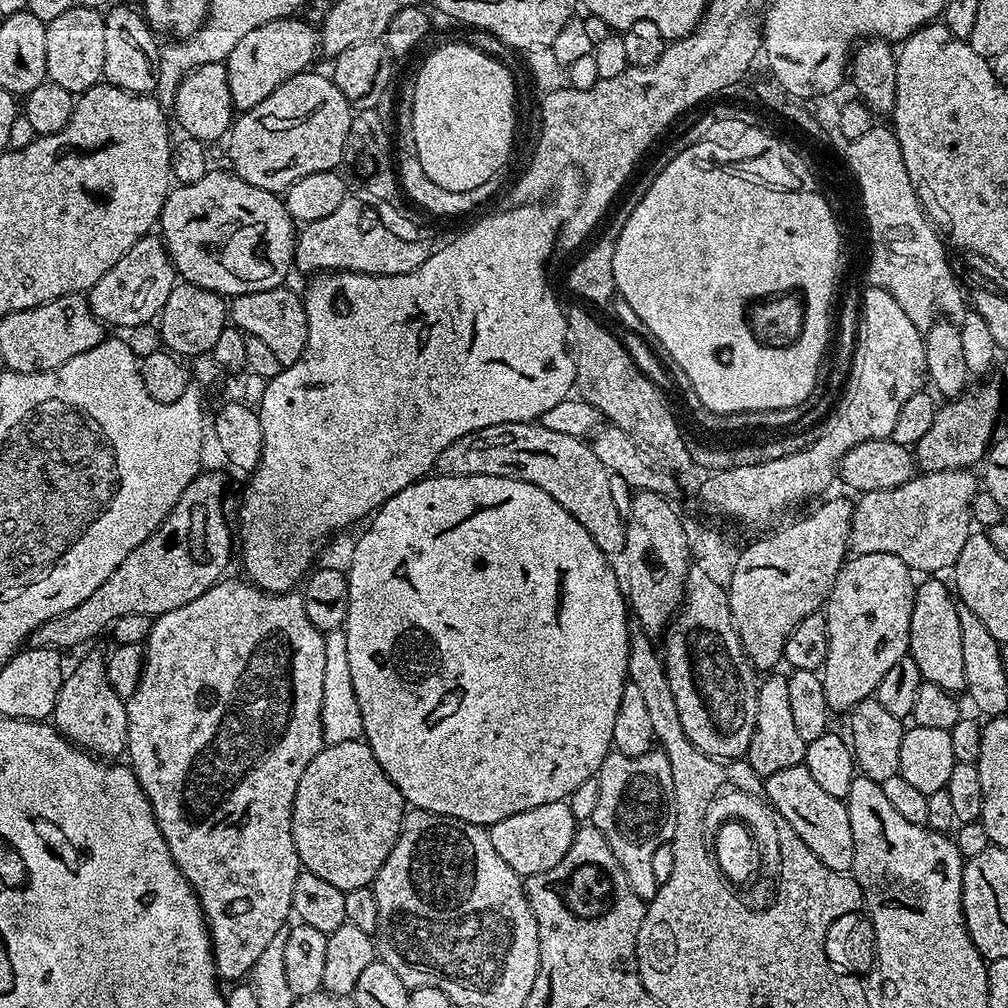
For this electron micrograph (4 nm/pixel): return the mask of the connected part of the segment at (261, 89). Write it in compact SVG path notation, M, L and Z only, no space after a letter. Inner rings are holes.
M285 18L266 22L266 26L258 26L258 30L250 30L234 50L230 50L226 61L230 98L237 113L250 110L262 102L262 98L270 98L282 82L294 78L300 72L313 67L312 59L318 56L318 36L304 20Z

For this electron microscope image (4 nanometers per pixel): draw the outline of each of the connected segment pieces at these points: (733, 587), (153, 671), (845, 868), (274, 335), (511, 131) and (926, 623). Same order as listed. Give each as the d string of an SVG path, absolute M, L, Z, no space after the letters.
M828 500L821 508L814 509L809 516L753 539L756 541L739 553L737 566L734 567L733 577L726 591L732 620L736 623L744 653L752 660L753 668L775 669L772 667L778 662L781 663L788 638L803 619L825 607L830 590L834 586L834 578L850 552L853 505L852 500Z
M221 579L202 598L178 606L166 614L155 617L152 629L142 652L142 671L138 690L126 700L128 715L127 763L139 778L143 790L148 796L154 818L170 846L170 854L178 870L192 884L196 897L208 921L208 931L212 938L212 957L216 959L216 975L221 981L240 982L251 973L254 962L266 950L274 934L289 923L292 911L294 882L300 877L302 865L298 850L294 846L292 833L292 807L302 774L306 766L314 762L317 754L326 747L322 734L322 677L326 667L325 633L319 632L306 614L303 595L299 591L266 592L257 588L247 579Z
M803 764L786 766L786 770L778 770L778 774L764 780L763 795L771 804L785 824L794 826L798 838L818 854L826 866L836 872L848 872L854 858L854 834L850 834L850 814L847 803L838 798L830 798Z
M281 286L270 290L258 290L254 294L233 296L228 304L228 314L231 323L239 328L244 336L253 336L261 342L266 342L266 346L274 350L274 355L282 366L298 362L298 358L306 350L306 310L299 291L291 292L288 286Z
M470 42L444 44L425 58L416 84L411 85L414 151L422 170L426 170L426 178L438 182L442 190L465 192L493 183L512 152L516 140L516 80L511 70L496 59Z
M924 578L916 585L914 610L910 614L908 655L914 658L914 662L918 662L918 670L927 683L937 684L956 694L964 688L962 630L953 589L949 585L947 588L938 579L940 578Z

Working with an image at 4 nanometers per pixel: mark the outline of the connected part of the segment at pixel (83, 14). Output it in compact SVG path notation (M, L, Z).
M73 6L66 14L58 14L58 18L46 24L46 66L47 79L58 82L66 91L79 94L95 84L101 83L104 75L104 59L106 58L106 30L104 17L92 8Z

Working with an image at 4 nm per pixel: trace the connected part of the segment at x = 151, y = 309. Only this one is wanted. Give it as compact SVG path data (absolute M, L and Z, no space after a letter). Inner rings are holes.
M149 234L139 239L89 289L86 299L92 313L101 320L101 323L134 328L151 319L153 321L159 315L177 280L175 268L165 250L163 239L159 235Z

